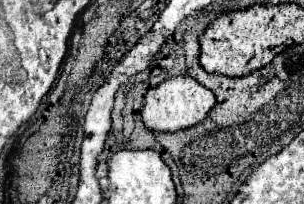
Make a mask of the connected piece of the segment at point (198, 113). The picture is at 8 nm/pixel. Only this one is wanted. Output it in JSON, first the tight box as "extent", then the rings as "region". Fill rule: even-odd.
{"extent":[142,76,216,132],"region":[[[176,76],[148,90],[146,102],[142,108],[142,120],[144,120],[144,126],[150,128],[152,132],[180,132],[184,128],[192,128],[200,124],[200,120],[204,120],[208,112],[214,108],[214,104],[216,104],[216,98],[208,88],[198,84],[190,76]]]}

